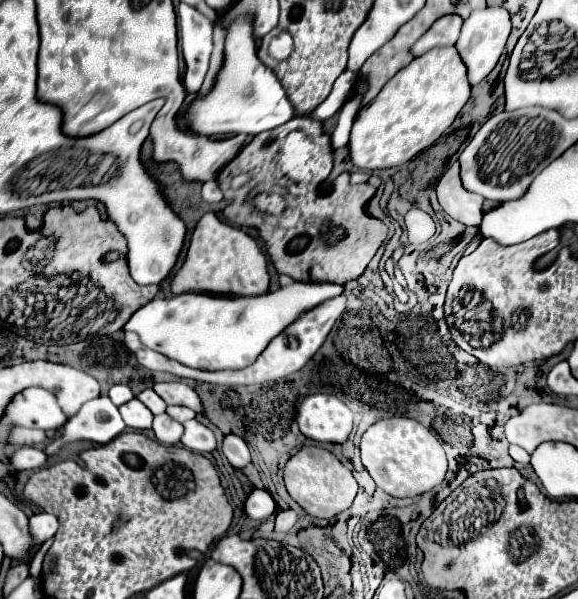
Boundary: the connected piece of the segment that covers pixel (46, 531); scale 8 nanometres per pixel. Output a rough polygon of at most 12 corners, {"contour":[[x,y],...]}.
{"contour":[[39,512],[29,518],[33,538],[39,544],[55,536],[55,514]]}

